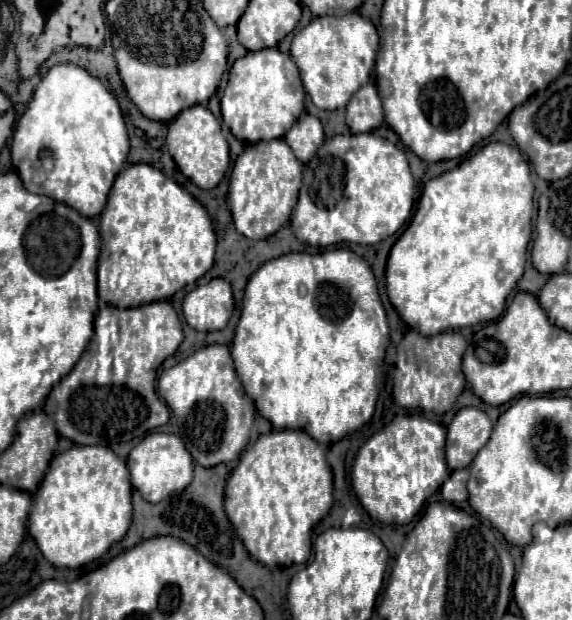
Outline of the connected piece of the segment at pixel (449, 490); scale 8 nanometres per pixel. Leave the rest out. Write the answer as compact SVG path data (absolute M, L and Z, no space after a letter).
M454 470L450 474L450 478L444 482L444 486L442 486L440 492L442 492L444 500L458 504L458 502L468 500L466 484L468 484L468 470Z

